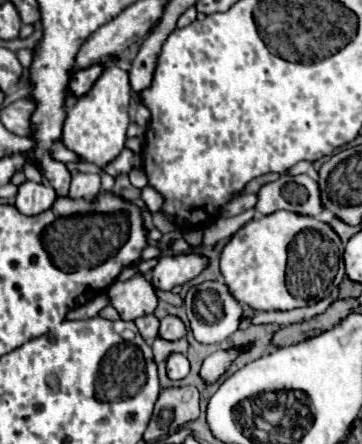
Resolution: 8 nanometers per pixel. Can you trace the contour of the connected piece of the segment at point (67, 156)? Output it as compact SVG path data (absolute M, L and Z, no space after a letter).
M55 142L55 144L53 144L51 154L53 154L53 158L57 158L59 162L77 162L77 160L79 160L79 158L75 156L75 152L67 150L61 142Z

